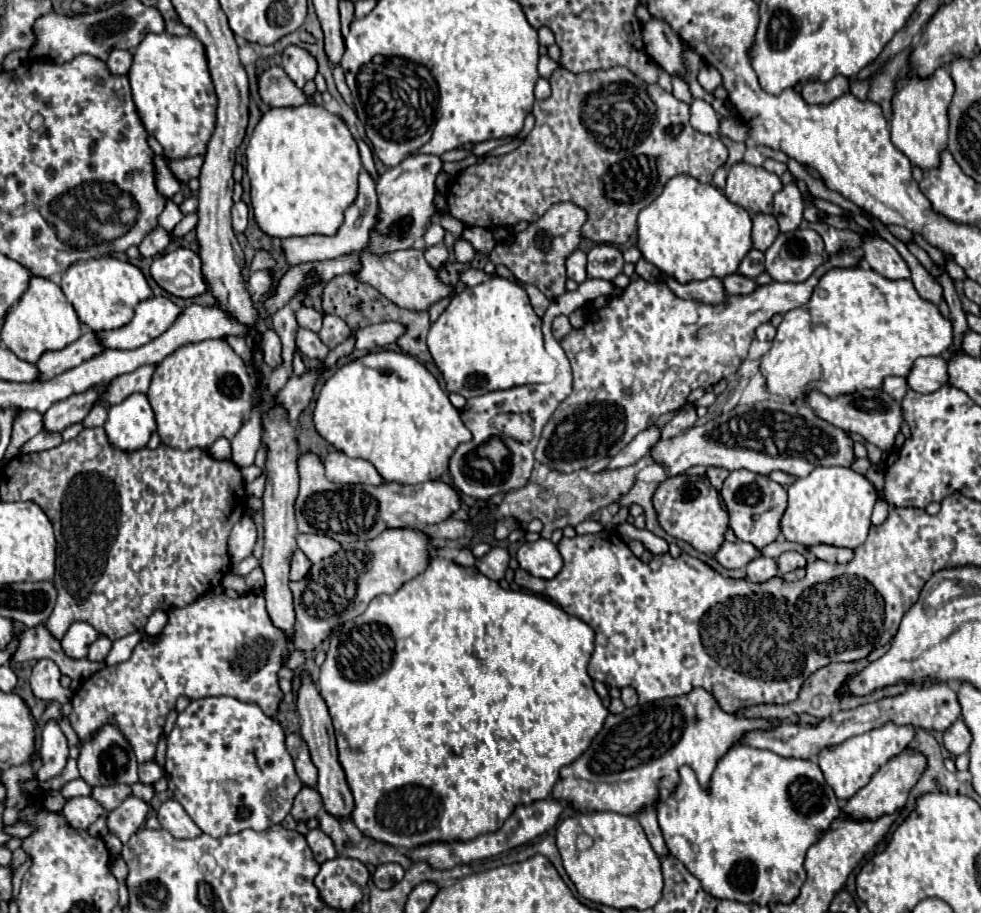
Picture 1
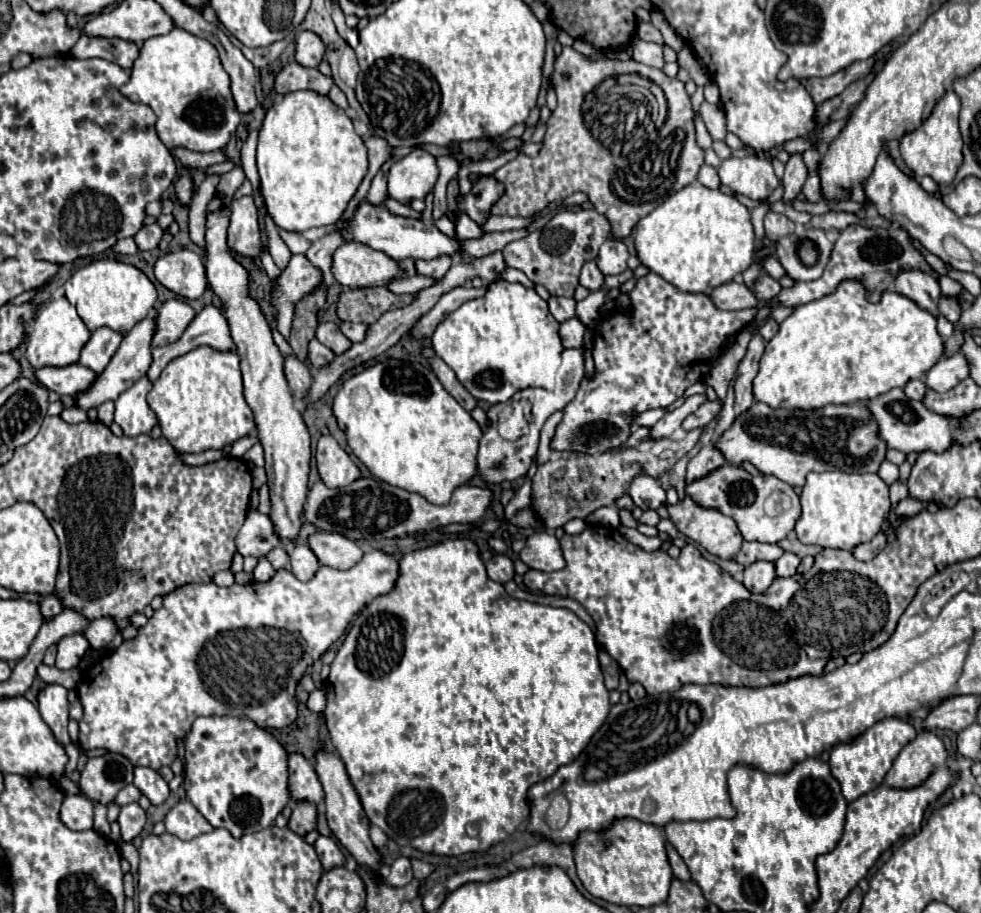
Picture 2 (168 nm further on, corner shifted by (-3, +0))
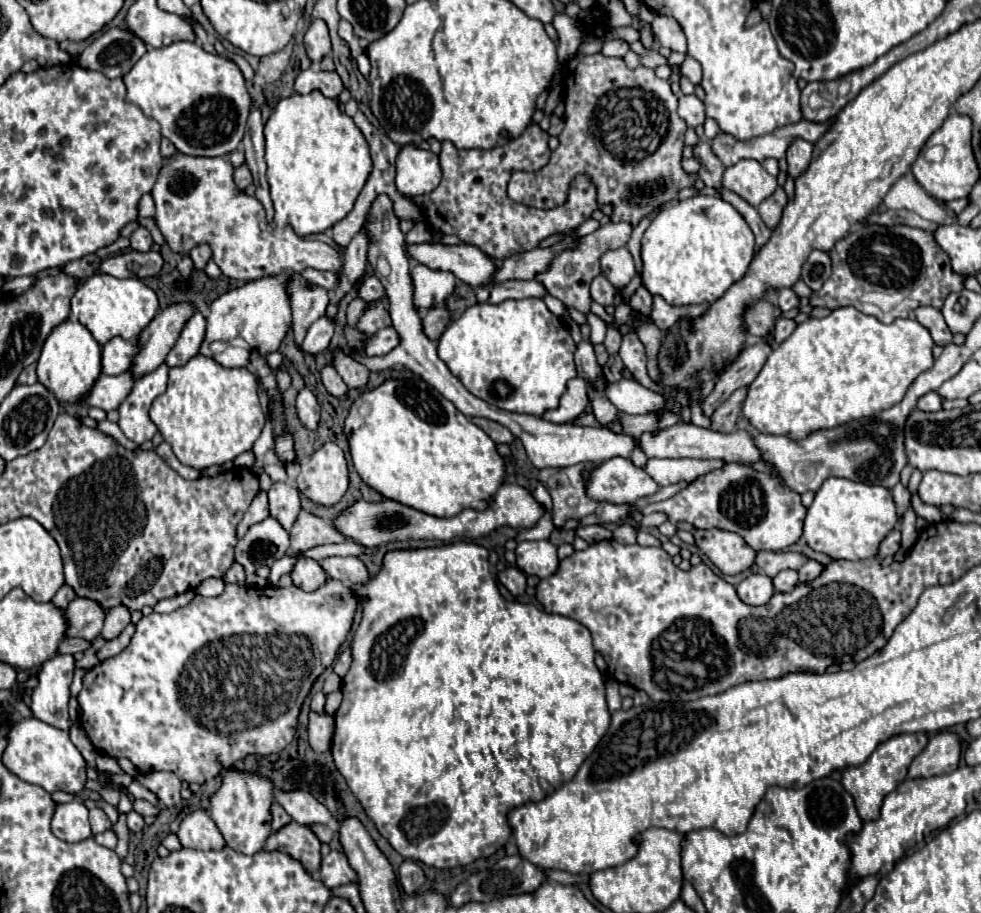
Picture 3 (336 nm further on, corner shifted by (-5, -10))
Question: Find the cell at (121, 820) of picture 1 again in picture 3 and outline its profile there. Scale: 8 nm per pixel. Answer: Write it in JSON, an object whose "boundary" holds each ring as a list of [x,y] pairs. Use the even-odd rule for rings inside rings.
{"boundary":[[[131,810],[129,814],[127,814],[127,826],[129,826],[129,830],[133,832],[133,834],[137,834],[137,832],[141,832],[143,830],[143,816],[141,814],[137,814],[135,810]]]}

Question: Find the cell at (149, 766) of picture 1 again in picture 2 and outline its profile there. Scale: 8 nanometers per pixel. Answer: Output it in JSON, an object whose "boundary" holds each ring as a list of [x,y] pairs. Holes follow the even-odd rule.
{"boundary":[[[139,766],[139,768],[135,768],[133,774],[135,774],[133,784],[151,800],[153,806],[163,804],[163,802],[167,800],[167,796],[169,796],[169,786],[167,786],[167,782],[165,782],[155,770]]]}

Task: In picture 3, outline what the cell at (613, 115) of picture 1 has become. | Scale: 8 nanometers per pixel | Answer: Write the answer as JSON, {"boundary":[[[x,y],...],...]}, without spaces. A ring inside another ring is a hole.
{"boundary":[[[577,54],[565,64],[563,92],[565,128],[557,136],[559,146],[551,154],[547,166],[543,166],[539,172],[513,172],[507,190],[511,200],[541,210],[557,208],[565,202],[571,180],[579,174],[585,174],[597,188],[597,202],[613,206],[609,216],[611,222],[629,222],[635,228],[643,218],[655,216],[661,206],[677,200],[679,190],[695,186],[699,174],[685,172],[681,166],[687,124],[677,114],[677,96],[671,92],[669,82],[657,78],[651,68],[637,66],[635,70],[629,70],[623,58],[607,58],[603,54]]]}

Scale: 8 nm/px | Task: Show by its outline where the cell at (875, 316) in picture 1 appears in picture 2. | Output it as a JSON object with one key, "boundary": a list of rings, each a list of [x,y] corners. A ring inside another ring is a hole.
{"boundary":[[[843,282],[835,294],[829,294],[829,296],[823,296],[821,300],[817,302],[809,302],[809,304],[803,304],[803,306],[797,306],[795,312],[781,324],[781,330],[779,334],[775,334],[769,342],[767,342],[767,348],[765,348],[765,354],[759,362],[759,372],[753,380],[753,396],[757,402],[765,402],[767,406],[771,408],[789,408],[789,410],[817,410],[817,408],[823,408],[827,404],[853,404],[853,402],[863,402],[863,400],[871,400],[879,394],[885,394],[887,390],[893,390],[893,388],[903,388],[909,380],[913,378],[923,378],[923,374],[941,358],[943,354],[943,338],[939,336],[937,332],[937,320],[931,312],[927,310],[921,310],[915,302],[911,302],[909,298],[901,296],[901,294],[895,294],[895,292],[885,292],[881,302],[879,304],[871,304],[867,298],[865,298],[865,288],[861,282]]]}

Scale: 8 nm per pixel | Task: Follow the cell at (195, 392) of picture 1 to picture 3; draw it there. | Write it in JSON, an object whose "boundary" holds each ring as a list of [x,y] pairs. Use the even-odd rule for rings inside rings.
{"boundary":[[[201,354],[193,356],[185,366],[169,370],[167,390],[153,400],[149,416],[159,428],[163,440],[173,448],[179,462],[197,470],[205,470],[213,464],[221,466],[223,462],[235,460],[239,454],[251,450],[267,422],[257,396],[257,378],[247,368],[225,368],[213,358]]]}

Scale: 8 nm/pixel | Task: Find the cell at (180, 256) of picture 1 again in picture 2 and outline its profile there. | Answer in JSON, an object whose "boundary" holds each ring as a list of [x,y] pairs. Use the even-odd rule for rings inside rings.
{"boundary":[[[191,250],[169,252],[155,264],[157,280],[183,298],[201,298],[207,286],[203,260]]]}

